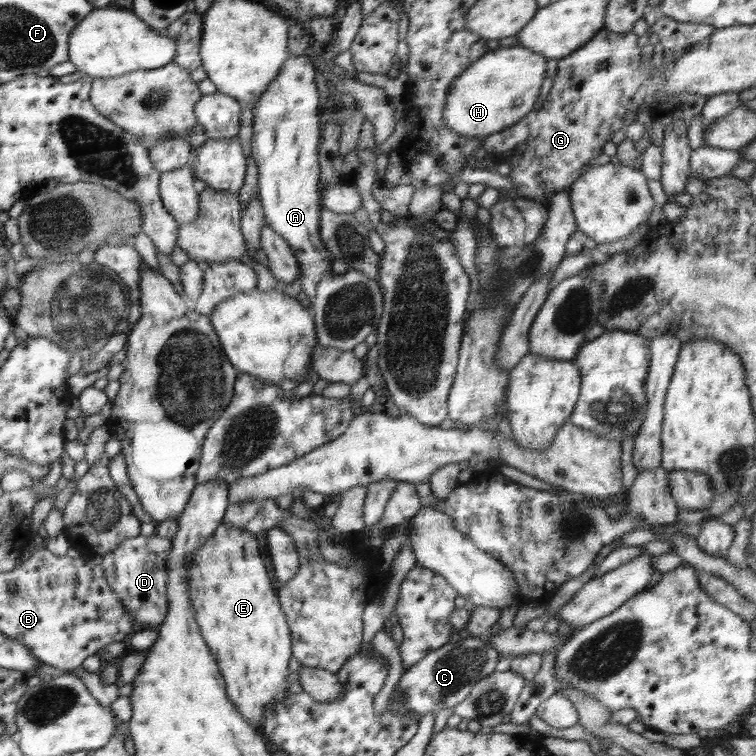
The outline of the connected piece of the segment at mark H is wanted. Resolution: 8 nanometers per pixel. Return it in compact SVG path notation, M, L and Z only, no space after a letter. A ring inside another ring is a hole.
M522 45L490 50L452 82L442 112L444 123L459 135L485 138L522 120L540 96L548 60Z

